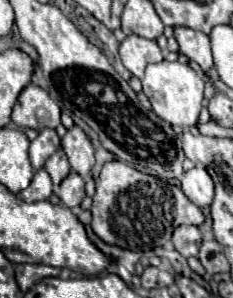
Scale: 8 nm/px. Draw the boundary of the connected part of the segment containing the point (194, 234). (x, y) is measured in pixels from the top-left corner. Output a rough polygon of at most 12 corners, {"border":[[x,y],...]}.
{"border":[[182,225],[172,235],[176,251],[184,257],[198,253],[202,233]]}

